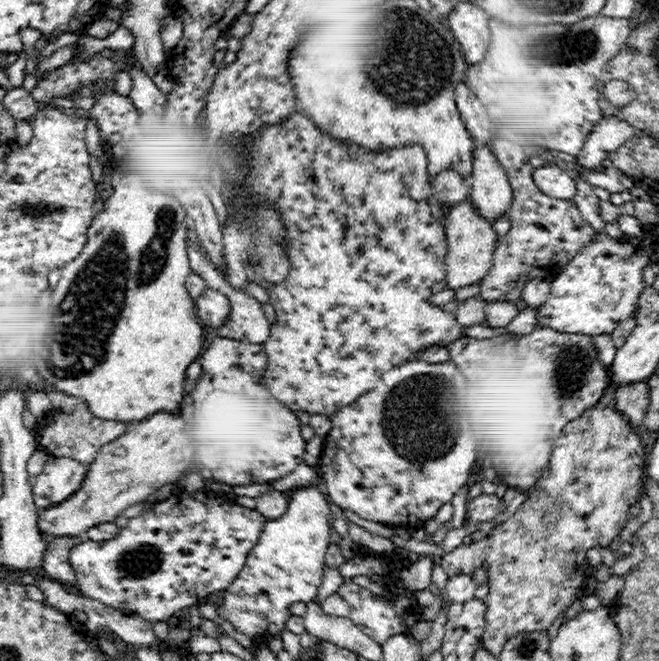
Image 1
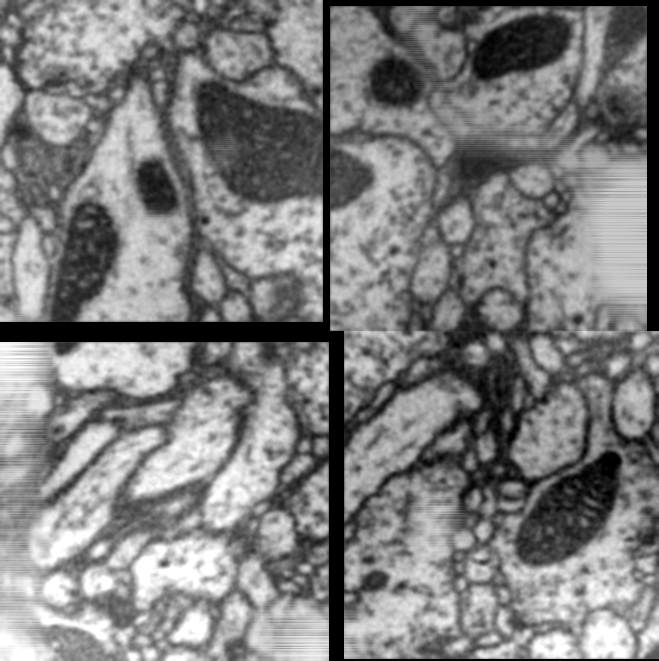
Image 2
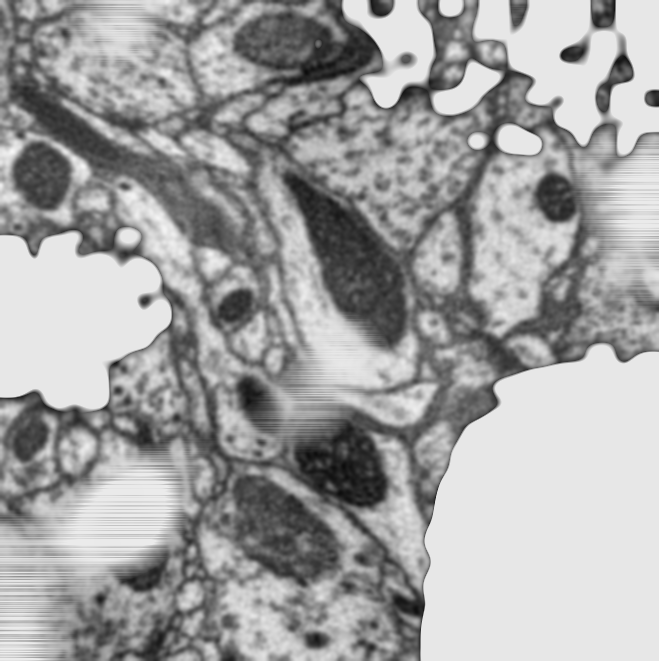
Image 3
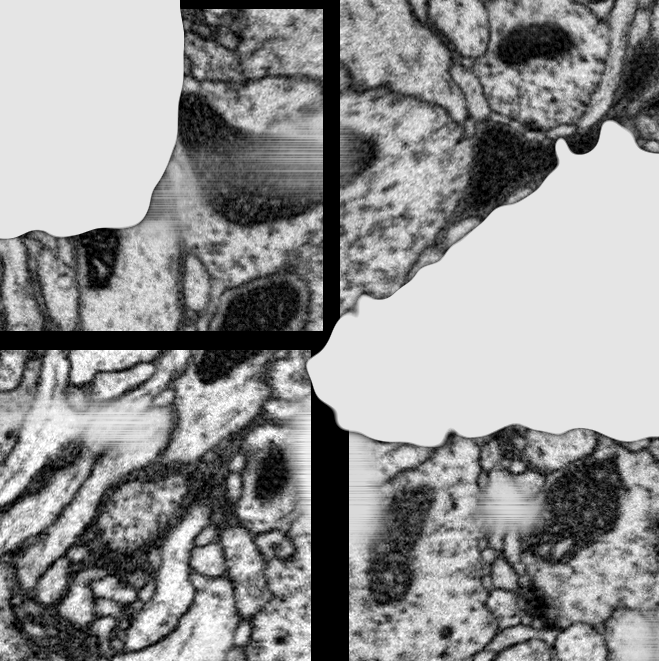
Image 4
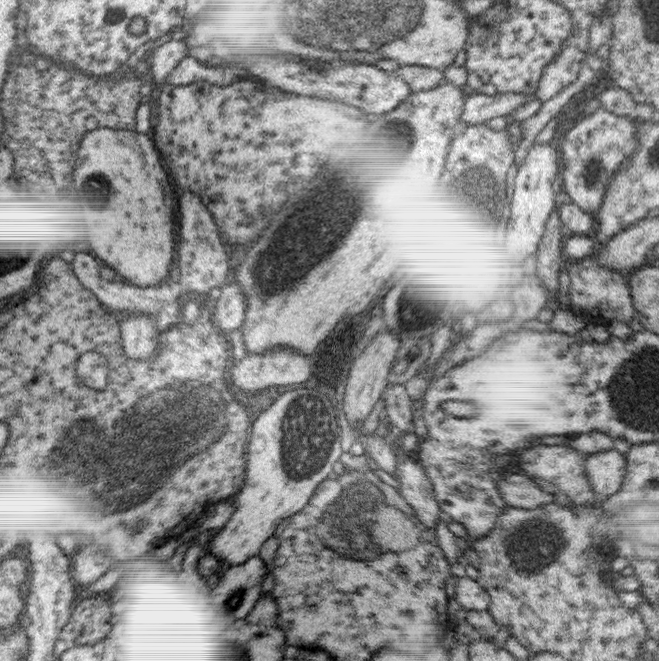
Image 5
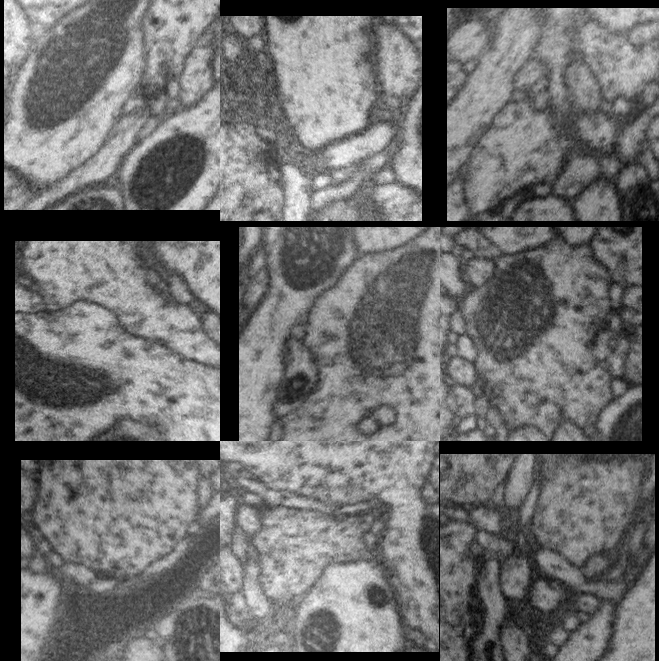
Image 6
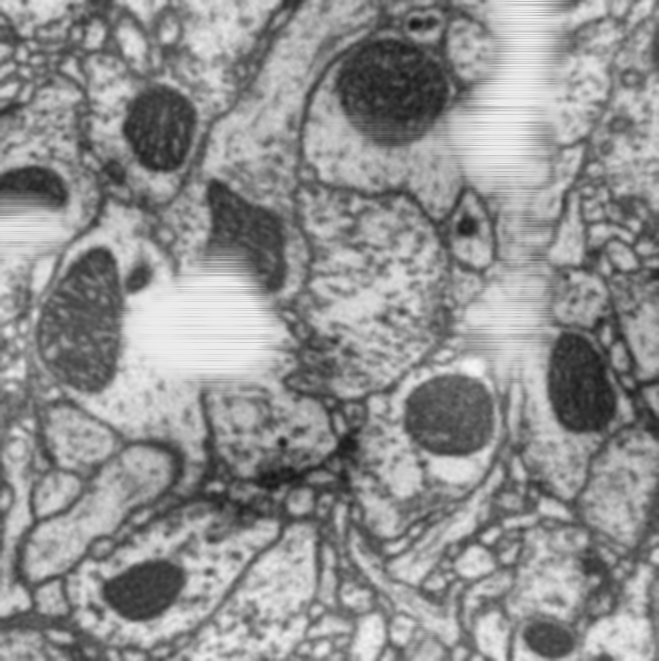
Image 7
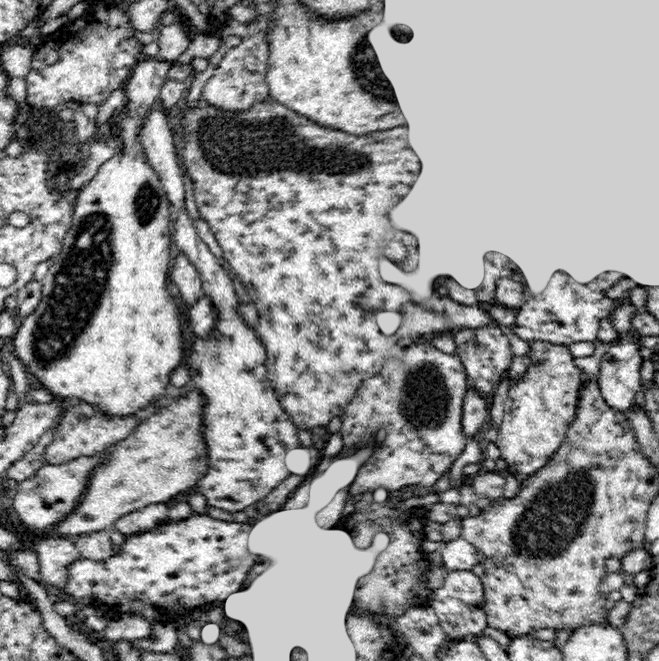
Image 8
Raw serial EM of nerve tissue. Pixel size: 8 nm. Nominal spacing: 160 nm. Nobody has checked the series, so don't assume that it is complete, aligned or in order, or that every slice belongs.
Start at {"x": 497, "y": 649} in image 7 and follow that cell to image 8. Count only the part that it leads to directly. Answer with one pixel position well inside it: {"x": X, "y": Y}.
{"x": 494, "y": 652}

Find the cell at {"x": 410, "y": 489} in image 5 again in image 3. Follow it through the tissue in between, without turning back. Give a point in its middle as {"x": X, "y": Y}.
{"x": 202, "y": 472}

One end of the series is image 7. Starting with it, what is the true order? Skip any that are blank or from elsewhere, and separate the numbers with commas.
7, 1, 8, 2, 4, 6, 3, 5

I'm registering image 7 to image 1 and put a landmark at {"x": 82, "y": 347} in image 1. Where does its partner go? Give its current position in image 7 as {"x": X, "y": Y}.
{"x": 81, "y": 339}

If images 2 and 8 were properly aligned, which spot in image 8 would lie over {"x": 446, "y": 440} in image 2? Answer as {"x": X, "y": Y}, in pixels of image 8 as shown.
{"x": 422, "y": 429}

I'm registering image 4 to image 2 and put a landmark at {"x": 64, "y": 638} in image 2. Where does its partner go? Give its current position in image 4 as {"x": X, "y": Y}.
{"x": 46, "y": 640}

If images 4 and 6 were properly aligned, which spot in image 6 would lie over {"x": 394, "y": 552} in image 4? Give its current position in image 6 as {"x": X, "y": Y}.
{"x": 388, "y": 334}

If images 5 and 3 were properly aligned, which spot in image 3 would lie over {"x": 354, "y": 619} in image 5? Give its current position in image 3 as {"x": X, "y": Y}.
{"x": 310, "y": 635}

